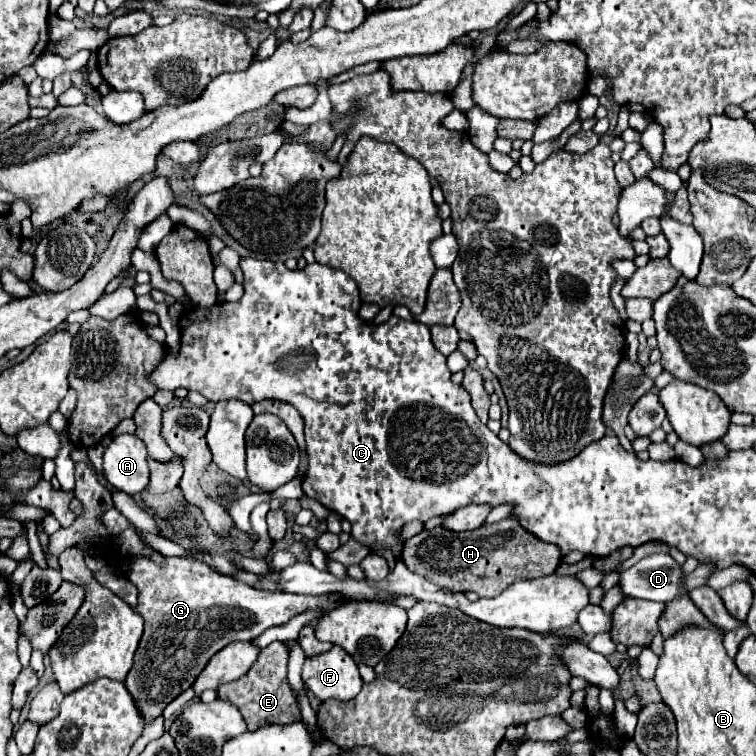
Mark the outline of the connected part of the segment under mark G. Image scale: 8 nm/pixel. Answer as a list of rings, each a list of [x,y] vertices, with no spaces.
[[[136,556],[130,560],[120,558],[118,562],[126,570],[126,578],[138,589],[138,603],[134,610],[144,618],[144,636],[134,654],[134,666],[124,680],[126,690],[138,704],[140,716],[144,718],[144,726],[156,720],[158,716],[162,716],[164,708],[174,698],[178,698],[184,690],[188,690],[198,678],[198,674],[206,668],[210,658],[216,652],[220,652],[224,646],[228,646],[230,642],[254,640],[264,630],[286,624],[292,616],[300,612],[306,612],[312,608],[324,608],[328,612],[342,604],[340,596],[300,596],[300,594],[288,594],[288,592],[258,590],[254,586],[244,584],[242,580],[214,572],[204,562],[192,562],[184,558],[166,558],[164,566],[158,566],[152,560],[142,556]]]

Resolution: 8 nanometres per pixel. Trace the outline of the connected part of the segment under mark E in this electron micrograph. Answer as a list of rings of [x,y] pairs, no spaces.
[[[272,642],[270,646],[262,648],[258,660],[252,664],[252,668],[238,680],[222,684],[216,692],[218,698],[232,702],[240,714],[244,716],[248,730],[258,730],[266,724],[294,724],[300,722],[300,706],[298,696],[288,684],[286,678],[286,666],[288,666],[288,648],[284,642]]]

